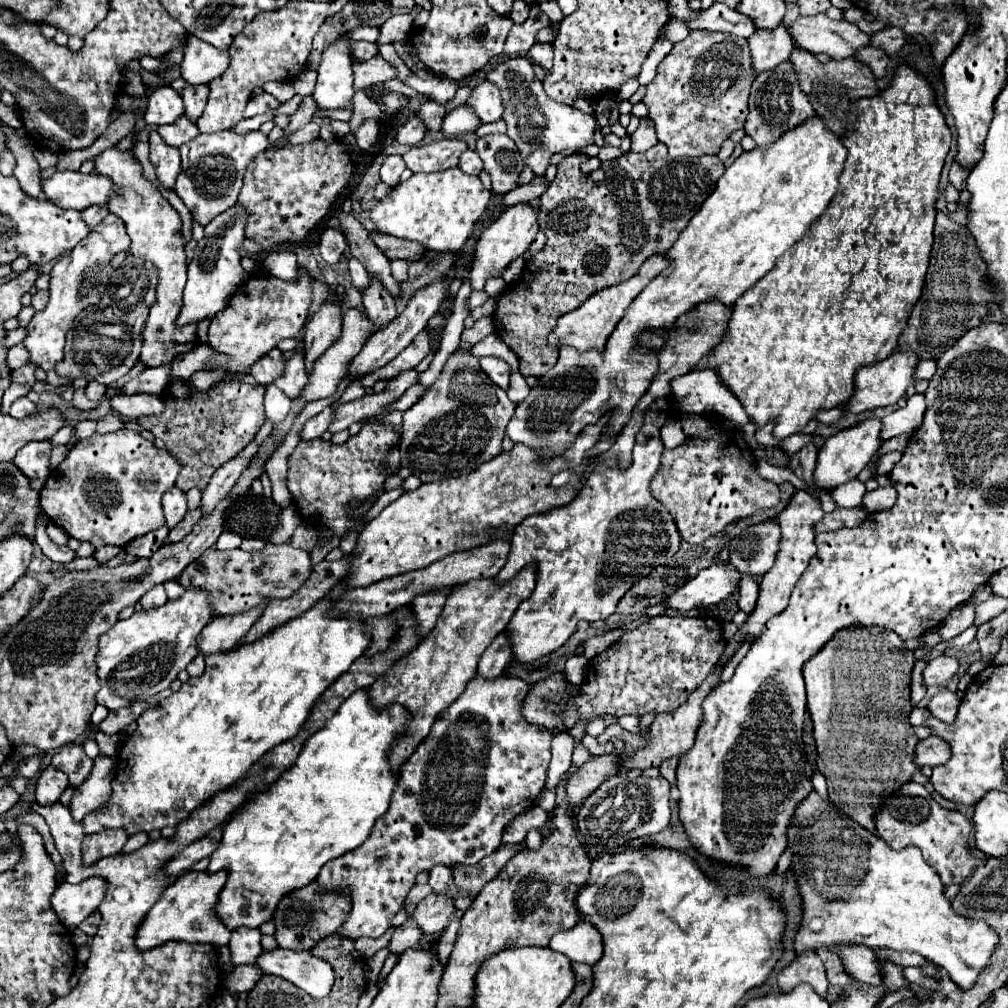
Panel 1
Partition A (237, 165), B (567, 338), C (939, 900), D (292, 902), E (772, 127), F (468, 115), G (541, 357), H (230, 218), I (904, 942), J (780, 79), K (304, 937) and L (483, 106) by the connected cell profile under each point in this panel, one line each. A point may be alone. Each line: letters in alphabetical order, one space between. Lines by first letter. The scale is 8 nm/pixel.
A
B
C I
D K
E J
F
G
H
L

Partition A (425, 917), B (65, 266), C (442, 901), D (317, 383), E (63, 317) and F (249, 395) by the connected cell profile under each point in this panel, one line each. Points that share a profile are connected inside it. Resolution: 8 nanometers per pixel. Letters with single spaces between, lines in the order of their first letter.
A C
B E
D
F

